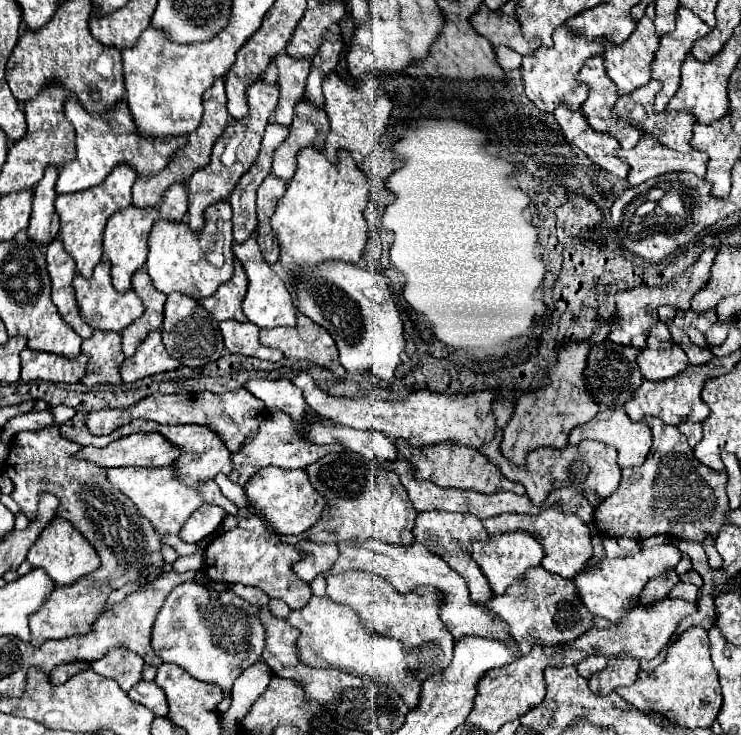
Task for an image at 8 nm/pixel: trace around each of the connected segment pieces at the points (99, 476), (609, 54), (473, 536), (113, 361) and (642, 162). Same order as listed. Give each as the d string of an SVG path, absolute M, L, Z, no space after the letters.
M52 425L40 431L20 431L20 435L16 435L16 439L12 441L12 449L6 459L6 473L14 483L12 499L18 503L20 511L28 519L34 519L40 495L56 495L60 499L56 517L72 521L72 525L78 527L78 531L82 531L90 543L94 543L94 549L100 557L100 567L94 573L86 575L84 581L76 581L68 587L56 585L44 605L36 613L32 613L32 647L42 647L42 643L50 639L88 633L90 625L104 611L104 603L110 591L120 589L130 581L152 583L162 573L164 565L164 559L160 555L162 543L156 531L152 531L152 525L146 523L136 507L132 507L130 499L126 499L108 483L102 467L74 457L78 449L78 443L64 439L58 427Z
M650 5L646 9L646 15L636 23L634 33L628 37L626 43L622 43L622 47L612 47L610 43L604 43L604 47L602 47L602 59L604 59L606 75L616 85L618 95L628 95L636 87L642 87L642 85L646 85L650 81L648 67L650 67L652 59L654 59L654 53L656 53L656 47L658 47L658 41L660 41L656 31L654 31L652 17L654 17L654 5Z
M426 511L418 513L416 517L416 527L414 527L414 537L418 543L426 545L432 553L440 555L456 573L460 573L470 589L472 601L476 603L486 603L492 597L492 589L488 581L484 579L480 567L472 561L472 543L474 541L488 541L490 535L486 533L484 525L480 519L474 515L464 515L464 513L446 513L446 511Z
M94 331L90 339L82 341L82 353L88 355L88 375L82 379L84 385L122 385L120 365L124 363L126 355L120 349L120 335Z
M640 139L632 149L616 151L616 157L630 165L628 183L632 187L670 171L686 171L704 179L708 159L708 155L700 151L692 151L688 155L668 151L660 147L660 143L656 143L654 139Z

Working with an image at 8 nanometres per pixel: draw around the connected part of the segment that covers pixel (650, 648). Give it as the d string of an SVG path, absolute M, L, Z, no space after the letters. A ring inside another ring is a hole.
M664 599L660 603L656 603L656 607L644 609L638 607L636 611L632 611L632 615L628 617L628 623L616 623L612 629L590 629L584 635L580 635L578 639L574 639L570 645L574 649L580 649L588 655L592 653L600 653L604 657L620 657L624 651L630 653L634 659L654 659L668 643L670 635L676 631L676 625L680 623L682 617L686 617L688 613L694 613L696 605L694 603L686 603L680 599Z

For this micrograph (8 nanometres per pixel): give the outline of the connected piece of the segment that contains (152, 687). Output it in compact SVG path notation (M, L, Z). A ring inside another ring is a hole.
M140 681L128 691L128 697L148 707L156 717L168 717L168 703L164 691L154 681Z

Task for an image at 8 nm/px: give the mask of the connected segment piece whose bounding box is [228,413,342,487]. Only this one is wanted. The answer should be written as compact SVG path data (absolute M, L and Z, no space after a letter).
M274 413L270 419L266 419L266 421L260 425L258 433L252 435L252 437L248 437L248 439L242 443L240 451L232 455L234 469L232 469L232 473L228 475L228 479L234 481L234 483L238 483L240 487L246 487L246 483L248 483L248 481L254 477L254 473L256 473L258 469L262 469L262 467L276 465L276 467L284 467L284 469L298 469L298 467L304 469L304 467L316 463L318 459L322 459L324 455L334 453L334 451L342 451L342 447L340 447L340 445L324 445L324 447L320 447L320 445L308 443L308 441L304 441L304 439L300 439L300 437L296 435L294 425L292 425L292 419L288 419L288 415L284 415L284 413Z

